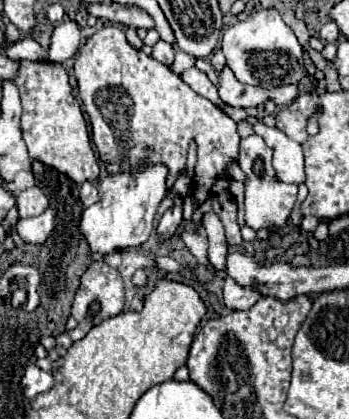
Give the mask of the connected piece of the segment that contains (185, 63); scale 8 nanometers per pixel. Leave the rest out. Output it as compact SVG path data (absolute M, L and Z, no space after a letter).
M177 49L174 57L174 61L170 66L171 70L175 74L180 75L184 70L189 69L195 65L196 59L186 53L182 53L181 50Z

